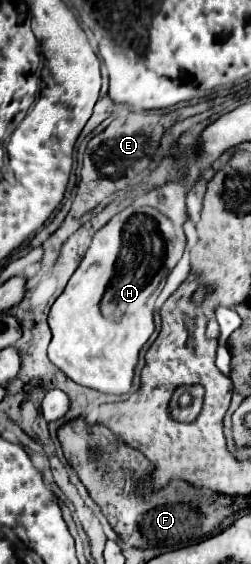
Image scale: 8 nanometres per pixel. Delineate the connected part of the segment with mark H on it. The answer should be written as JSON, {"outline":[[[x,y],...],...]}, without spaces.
{"outline":[[[183,171],[179,177],[137,197],[133,205],[117,213],[107,225],[103,225],[95,233],[77,271],[73,273],[63,293],[53,303],[49,313],[49,327],[53,331],[53,339],[49,345],[49,359],[75,383],[105,393],[127,393],[131,389],[139,349],[147,343],[147,339],[155,331],[153,321],[155,299],[165,287],[167,275],[171,273],[171,269],[177,265],[177,261],[185,251],[183,223],[187,221],[187,193],[189,193],[189,179],[187,171]]]}

